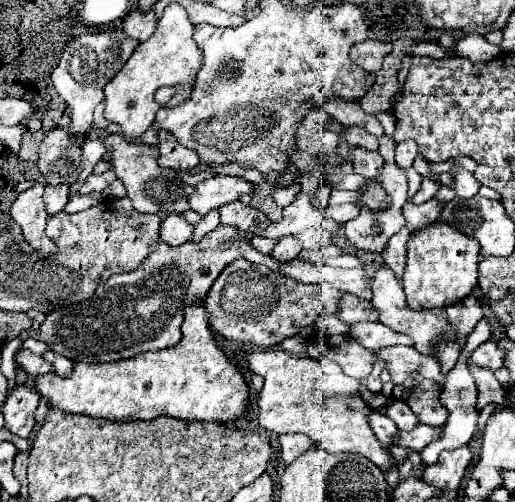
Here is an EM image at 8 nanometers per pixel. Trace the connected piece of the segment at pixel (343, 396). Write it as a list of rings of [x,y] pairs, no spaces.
[[[269,349],[269,351],[255,351],[255,353],[249,353],[247,355],[247,361],[249,361],[249,369],[253,371],[253,373],[259,373],[261,377],[265,377],[265,385],[263,385],[263,389],[261,389],[261,393],[259,393],[259,399],[257,399],[257,403],[259,403],[259,425],[261,427],[265,427],[265,429],[269,429],[269,431],[273,431],[273,433],[277,433],[277,435],[281,435],[281,433],[303,433],[303,435],[307,435],[307,437],[311,437],[313,439],[313,443],[315,445],[319,445],[319,447],[323,447],[325,451],[329,451],[329,453],[357,453],[357,455],[363,455],[363,457],[367,457],[371,463],[375,463],[381,471],[391,471],[395,465],[397,465],[397,459],[391,455],[391,451],[387,449],[387,447],[383,447],[377,439],[375,439],[375,433],[371,431],[371,425],[369,425],[369,421],[367,421],[367,415],[371,413],[371,407],[363,401],[363,397],[361,397],[361,383],[357,381],[357,379],[351,379],[351,377],[347,377],[343,371],[341,371],[341,367],[337,365],[337,363],[333,363],[333,361],[317,361],[315,357],[297,357],[297,355],[293,355],[293,353],[287,353],[287,351],[283,351],[283,349]]]

